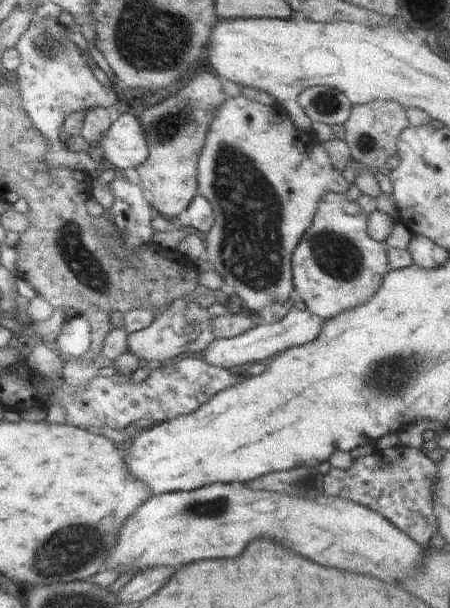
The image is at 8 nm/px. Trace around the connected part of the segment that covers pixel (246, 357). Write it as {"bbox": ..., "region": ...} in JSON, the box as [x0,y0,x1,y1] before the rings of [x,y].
{"bbox":[201,308,323,370],"region":[[[291,308],[281,321],[273,324],[259,325],[246,333],[233,338],[214,339],[201,353],[208,365],[227,370],[246,368],[251,364],[265,363],[294,346],[303,346],[314,341],[319,334],[323,320],[313,316],[309,309]]]}

